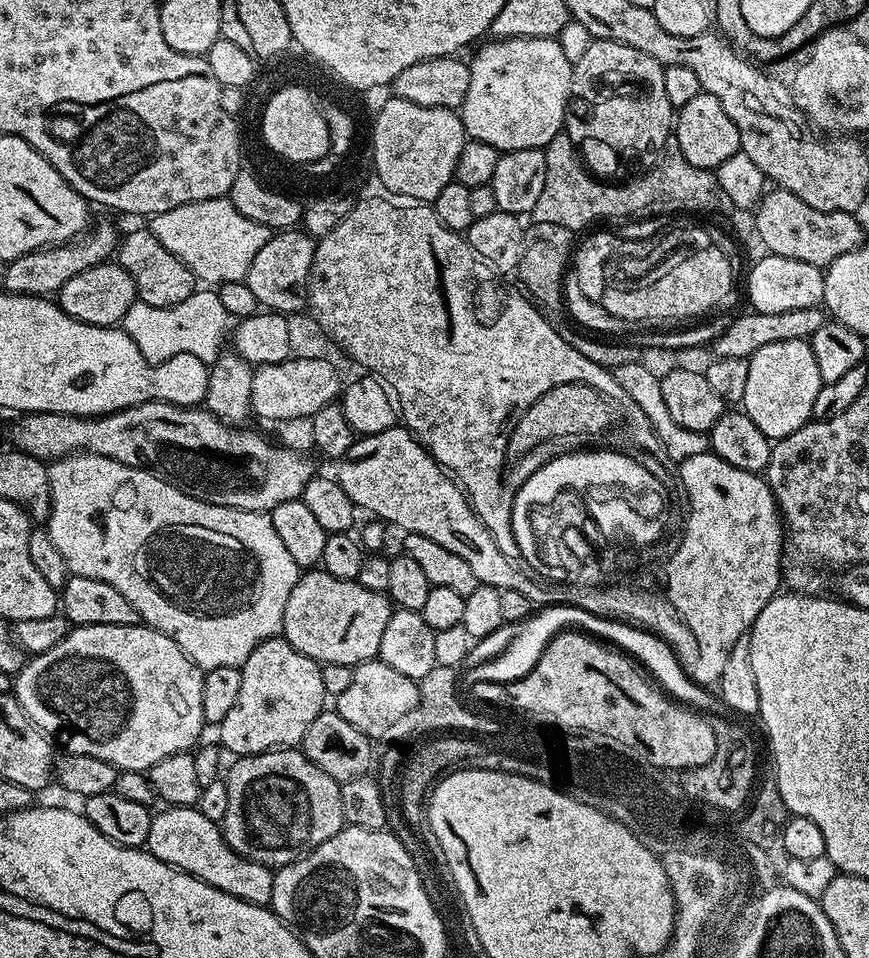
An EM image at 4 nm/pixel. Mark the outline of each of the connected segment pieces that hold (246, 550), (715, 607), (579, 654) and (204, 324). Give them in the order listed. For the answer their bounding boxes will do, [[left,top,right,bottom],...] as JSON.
[[46,452,302,670],[666,450,786,686],[485,630,716,770],[122,290,230,366]]

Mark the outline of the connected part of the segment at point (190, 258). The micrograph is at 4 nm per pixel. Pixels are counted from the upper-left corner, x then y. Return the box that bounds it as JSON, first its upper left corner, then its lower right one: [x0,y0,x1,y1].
[146,196,274,286]

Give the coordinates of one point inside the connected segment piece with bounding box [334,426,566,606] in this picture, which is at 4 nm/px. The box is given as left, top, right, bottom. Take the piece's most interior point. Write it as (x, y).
(391, 474)

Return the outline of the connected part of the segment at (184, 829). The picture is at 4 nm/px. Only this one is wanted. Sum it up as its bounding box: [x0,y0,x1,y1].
[146,806,274,905]

